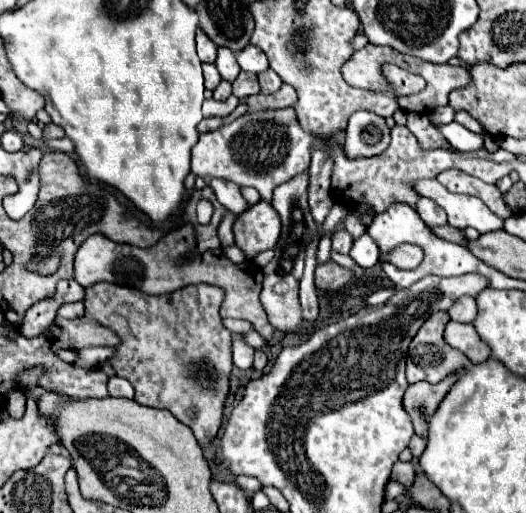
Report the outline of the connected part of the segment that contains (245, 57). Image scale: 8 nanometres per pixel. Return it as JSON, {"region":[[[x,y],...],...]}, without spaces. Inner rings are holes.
{"region":[[[248,44],[242,52],[236,54],[236,60],[240,64],[242,70],[246,72],[252,72],[252,74],[260,74],[264,70],[268,70],[268,58],[262,50],[258,50],[256,46]]]}

